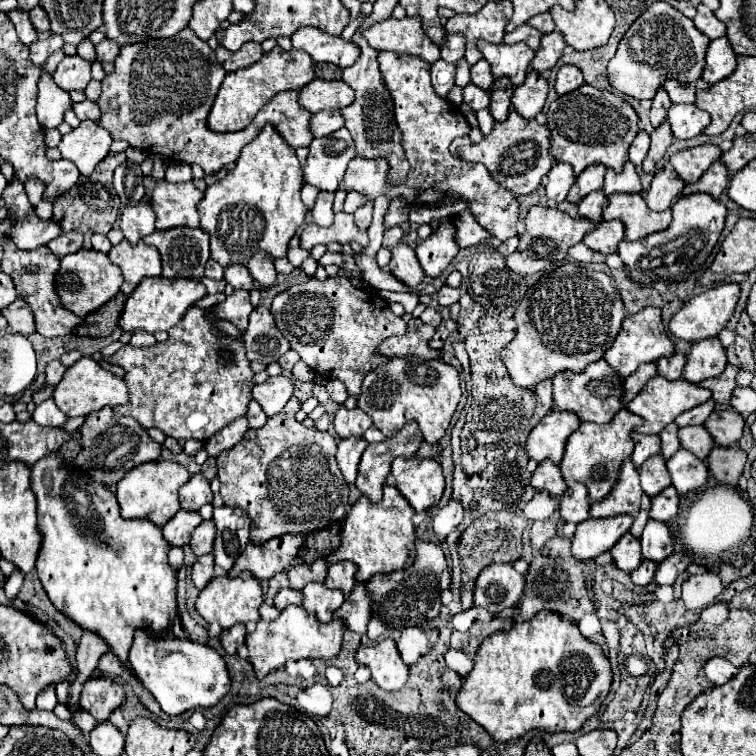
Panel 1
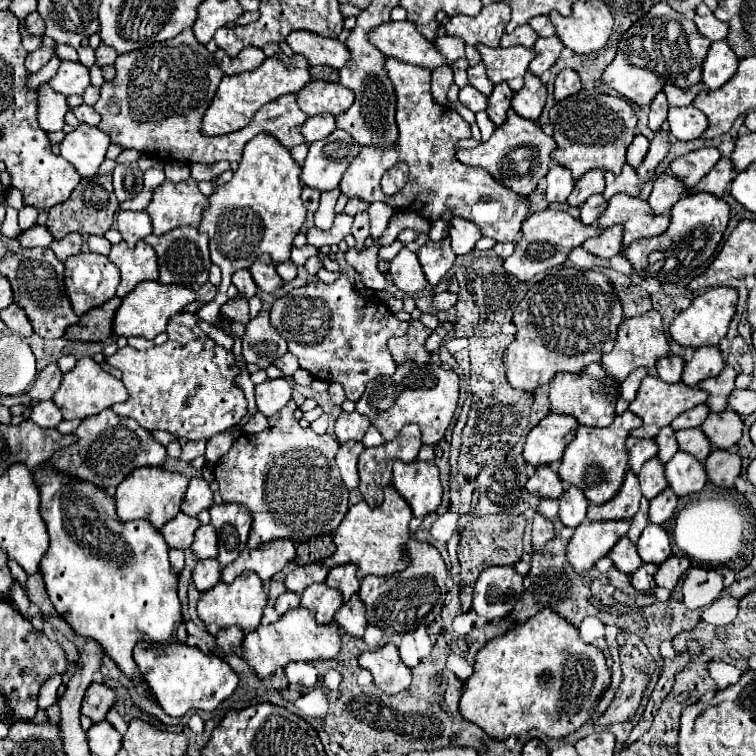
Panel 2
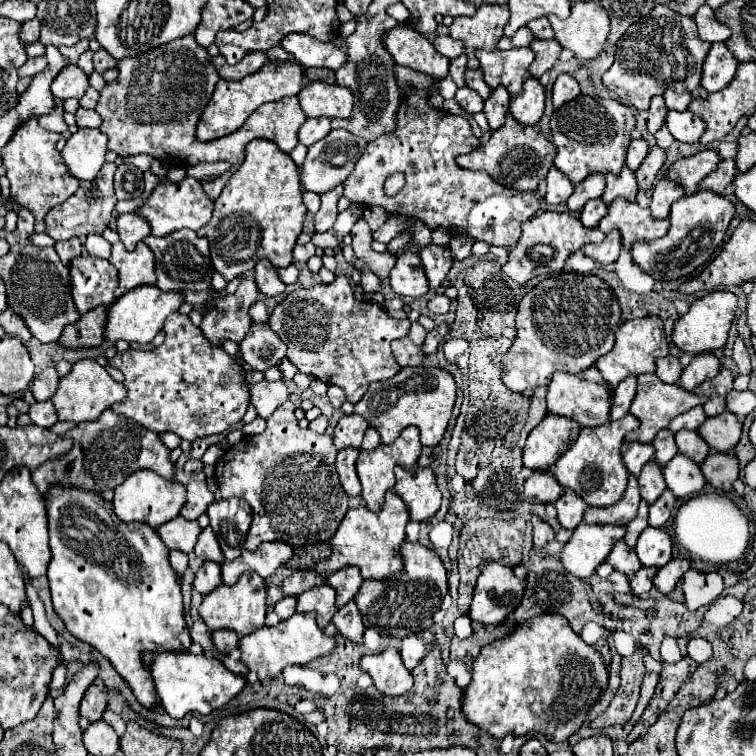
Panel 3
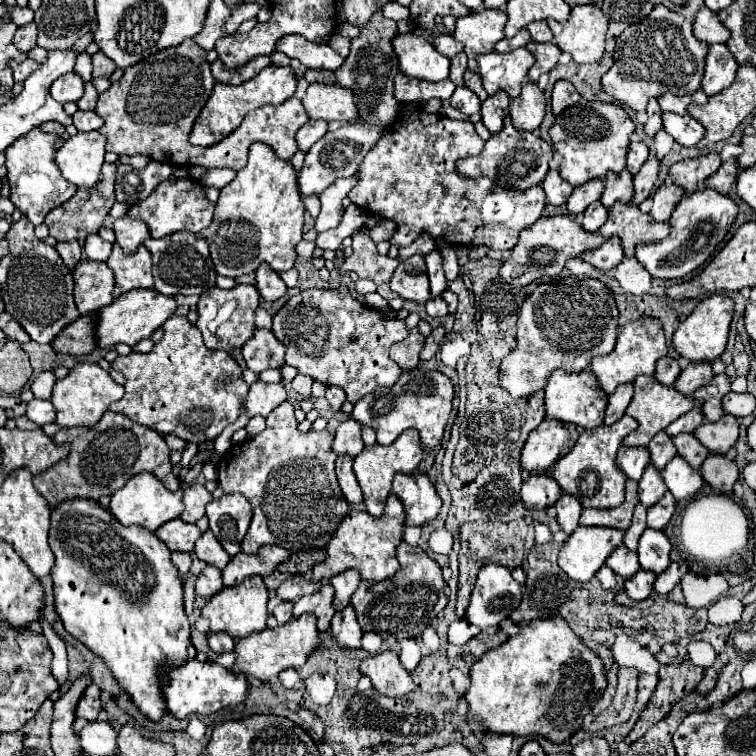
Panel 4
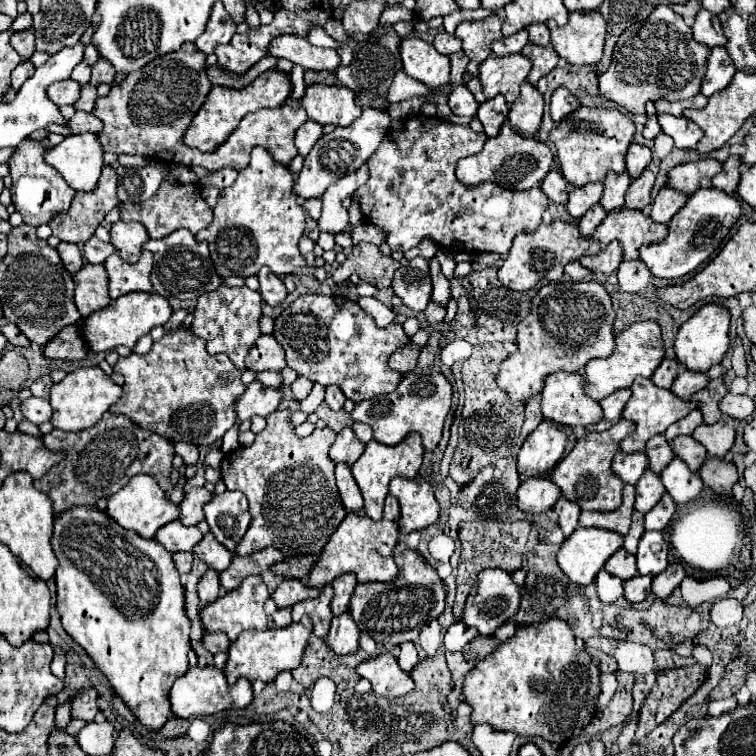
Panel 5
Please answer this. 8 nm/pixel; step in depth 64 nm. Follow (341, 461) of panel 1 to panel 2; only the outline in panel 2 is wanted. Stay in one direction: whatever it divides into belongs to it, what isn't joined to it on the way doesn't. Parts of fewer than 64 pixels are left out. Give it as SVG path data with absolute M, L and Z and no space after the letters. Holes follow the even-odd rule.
M346 442L346 444L340 444L338 452L336 452L336 464L340 468L340 474L342 474L342 480L346 484L348 490L356 488L358 486L358 456L360 452L364 450L364 444L362 442Z

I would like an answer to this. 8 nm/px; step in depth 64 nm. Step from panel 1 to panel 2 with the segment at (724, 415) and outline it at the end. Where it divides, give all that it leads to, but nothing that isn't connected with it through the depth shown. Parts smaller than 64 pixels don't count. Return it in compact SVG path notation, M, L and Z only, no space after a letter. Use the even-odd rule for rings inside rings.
M732 410L708 414L702 424L702 430L716 448L728 450L742 438L742 418Z

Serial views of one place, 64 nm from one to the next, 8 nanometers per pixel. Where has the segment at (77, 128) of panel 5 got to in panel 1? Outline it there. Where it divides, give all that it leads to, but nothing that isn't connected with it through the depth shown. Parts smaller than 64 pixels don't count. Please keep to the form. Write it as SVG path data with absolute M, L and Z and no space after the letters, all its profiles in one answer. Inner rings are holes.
M84 100L84 102L76 102L74 106L72 106L72 110L76 112L76 116L80 118L80 120L98 120L100 118L100 108L98 108L98 104L96 102L92 102L92 100Z

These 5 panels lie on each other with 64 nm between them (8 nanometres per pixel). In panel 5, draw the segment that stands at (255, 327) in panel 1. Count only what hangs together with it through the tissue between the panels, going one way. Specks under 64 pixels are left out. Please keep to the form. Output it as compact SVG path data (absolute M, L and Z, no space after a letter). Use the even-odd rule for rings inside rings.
M260 334L260 338L250 346L246 354L246 368L252 372L276 370L280 372L286 366L284 348L276 342L272 334Z

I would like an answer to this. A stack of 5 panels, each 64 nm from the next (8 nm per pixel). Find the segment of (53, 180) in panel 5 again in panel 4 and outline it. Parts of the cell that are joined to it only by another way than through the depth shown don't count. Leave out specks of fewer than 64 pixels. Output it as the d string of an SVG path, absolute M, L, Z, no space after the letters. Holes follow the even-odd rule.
M32 128L28 134L20 136L12 146L6 148L6 168L8 168L8 184L10 184L10 200L12 204L22 210L28 220L38 226L44 222L46 214L70 200L76 194L74 184L68 184L64 176L60 176L56 164L56 140L60 136L46 134L40 128Z

